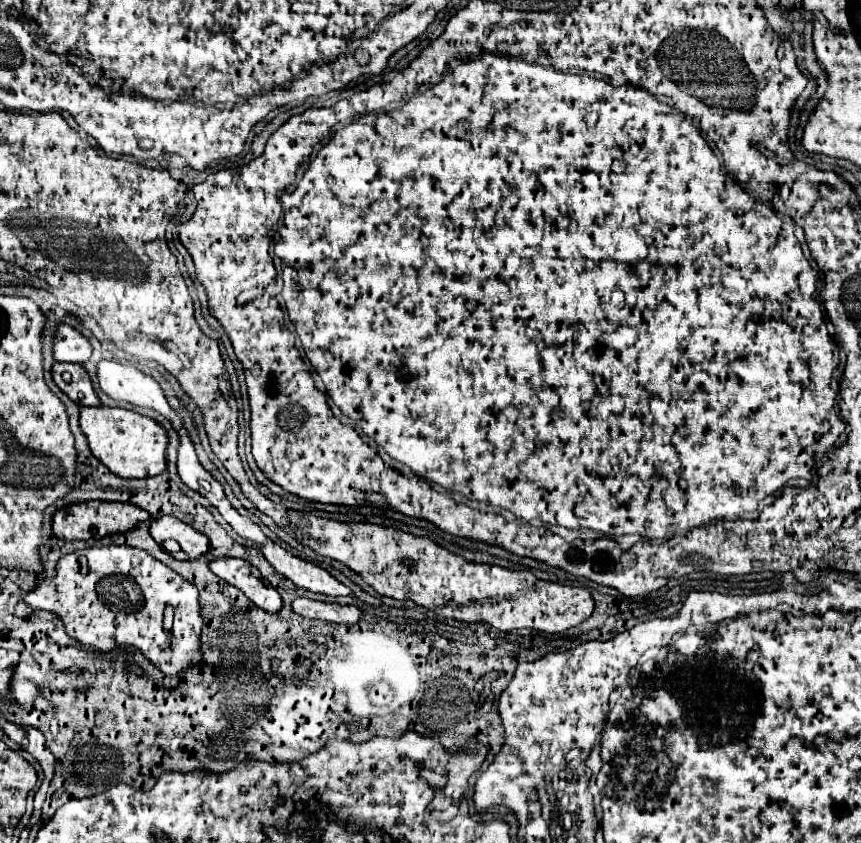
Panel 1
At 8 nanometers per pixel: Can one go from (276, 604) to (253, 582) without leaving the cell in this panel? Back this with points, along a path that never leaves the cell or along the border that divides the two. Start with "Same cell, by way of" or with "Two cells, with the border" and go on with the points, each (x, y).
Same cell, by way of (273, 600)

